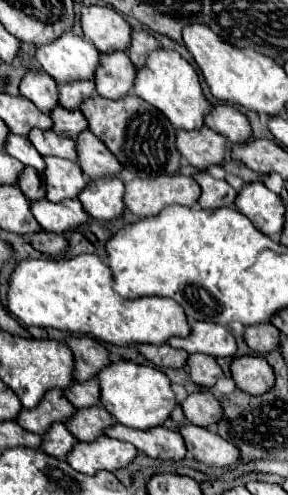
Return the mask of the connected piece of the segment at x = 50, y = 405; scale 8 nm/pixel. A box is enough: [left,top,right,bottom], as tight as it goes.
[17,390,75,436]

